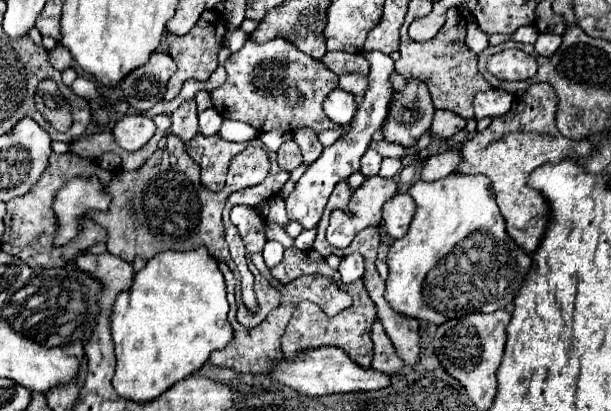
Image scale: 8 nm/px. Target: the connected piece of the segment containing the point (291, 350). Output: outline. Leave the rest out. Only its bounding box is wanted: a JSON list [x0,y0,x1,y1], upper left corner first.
[282,280,376,366]

